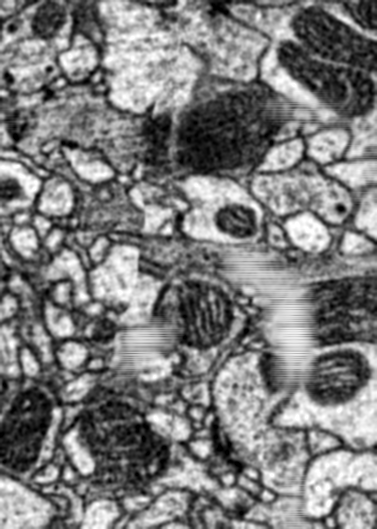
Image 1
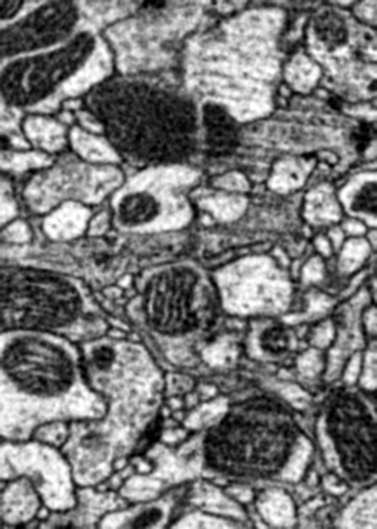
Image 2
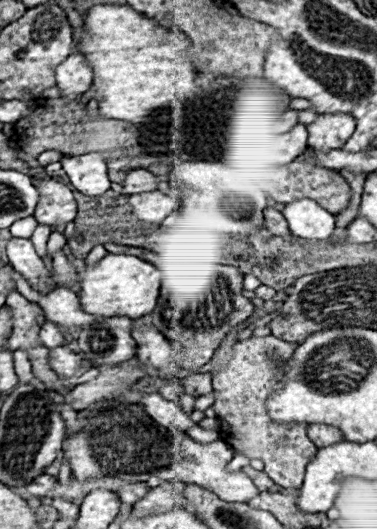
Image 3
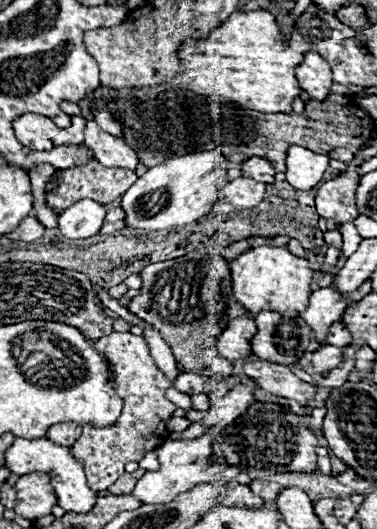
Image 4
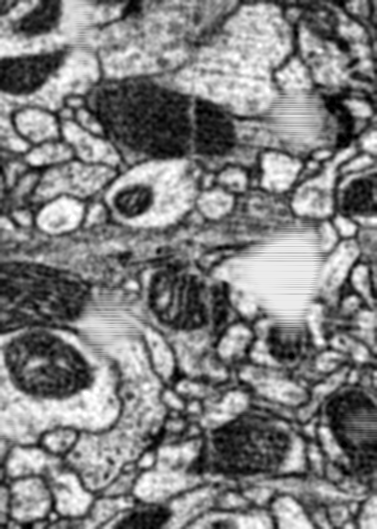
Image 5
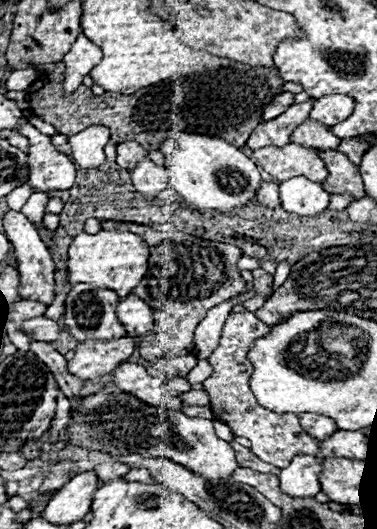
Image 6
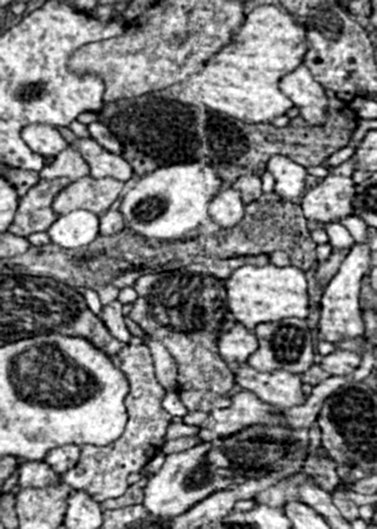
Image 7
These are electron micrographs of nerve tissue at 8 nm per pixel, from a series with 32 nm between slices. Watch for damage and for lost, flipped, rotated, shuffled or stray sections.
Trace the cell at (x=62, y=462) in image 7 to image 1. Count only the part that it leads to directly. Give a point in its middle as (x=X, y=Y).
(x=318, y=441)

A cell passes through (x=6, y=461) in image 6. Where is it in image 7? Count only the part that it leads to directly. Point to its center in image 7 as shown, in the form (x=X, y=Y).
(x=366, y=486)

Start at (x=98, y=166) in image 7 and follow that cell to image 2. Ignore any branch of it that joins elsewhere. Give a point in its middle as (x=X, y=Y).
(x=95, y=149)

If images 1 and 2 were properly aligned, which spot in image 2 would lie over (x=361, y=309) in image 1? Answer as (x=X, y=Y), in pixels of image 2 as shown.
(x=12, y=299)

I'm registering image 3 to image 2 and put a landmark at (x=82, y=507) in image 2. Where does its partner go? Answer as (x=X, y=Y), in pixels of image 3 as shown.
(x=294, y=507)

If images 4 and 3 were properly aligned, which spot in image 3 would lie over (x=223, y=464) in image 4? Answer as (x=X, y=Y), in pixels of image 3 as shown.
(x=172, y=466)

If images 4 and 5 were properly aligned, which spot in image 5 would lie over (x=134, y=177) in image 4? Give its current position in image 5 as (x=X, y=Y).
(x=115, y=174)

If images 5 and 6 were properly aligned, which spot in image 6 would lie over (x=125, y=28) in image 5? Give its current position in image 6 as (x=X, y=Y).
(x=251, y=11)

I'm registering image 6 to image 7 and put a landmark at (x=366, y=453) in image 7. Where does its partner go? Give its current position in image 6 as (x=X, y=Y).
(x=11, y=426)

